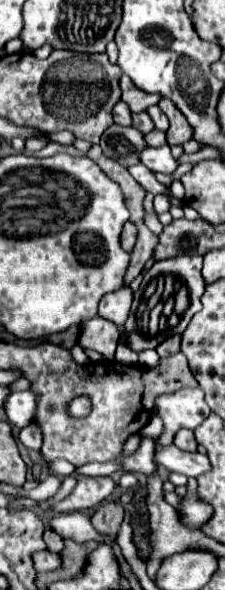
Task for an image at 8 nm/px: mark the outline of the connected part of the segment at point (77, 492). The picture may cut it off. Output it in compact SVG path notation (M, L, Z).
M79 476L77 486L73 492L51 506L51 514L63 514L63 512L75 512L75 510L91 510L103 500L107 500L113 490L115 490L113 478L89 478L89 476Z

